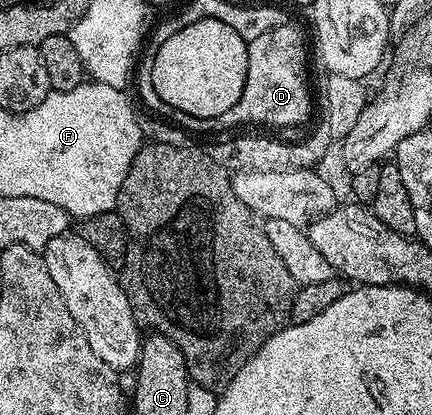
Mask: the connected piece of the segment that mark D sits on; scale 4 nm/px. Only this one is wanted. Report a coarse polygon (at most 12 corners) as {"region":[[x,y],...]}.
{"region":[[292,25],[248,43],[225,123],[297,127],[315,99]]}

